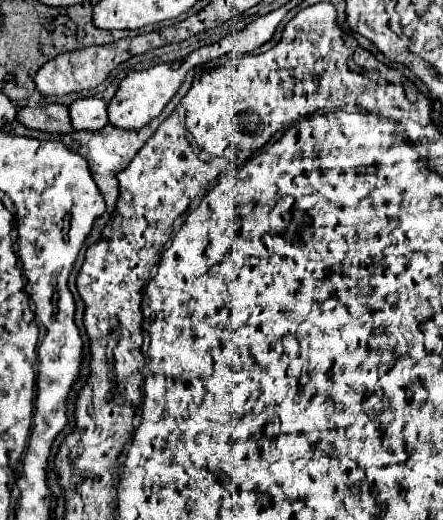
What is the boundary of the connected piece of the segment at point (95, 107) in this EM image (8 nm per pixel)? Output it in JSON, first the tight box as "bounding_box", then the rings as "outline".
{"bounding_box":[68,98,108,130],"outline":[[[82,98],[76,100],[68,106],[70,110],[70,120],[72,120],[72,128],[74,130],[100,130],[108,124],[108,116],[106,116],[106,102],[102,98]]]}

